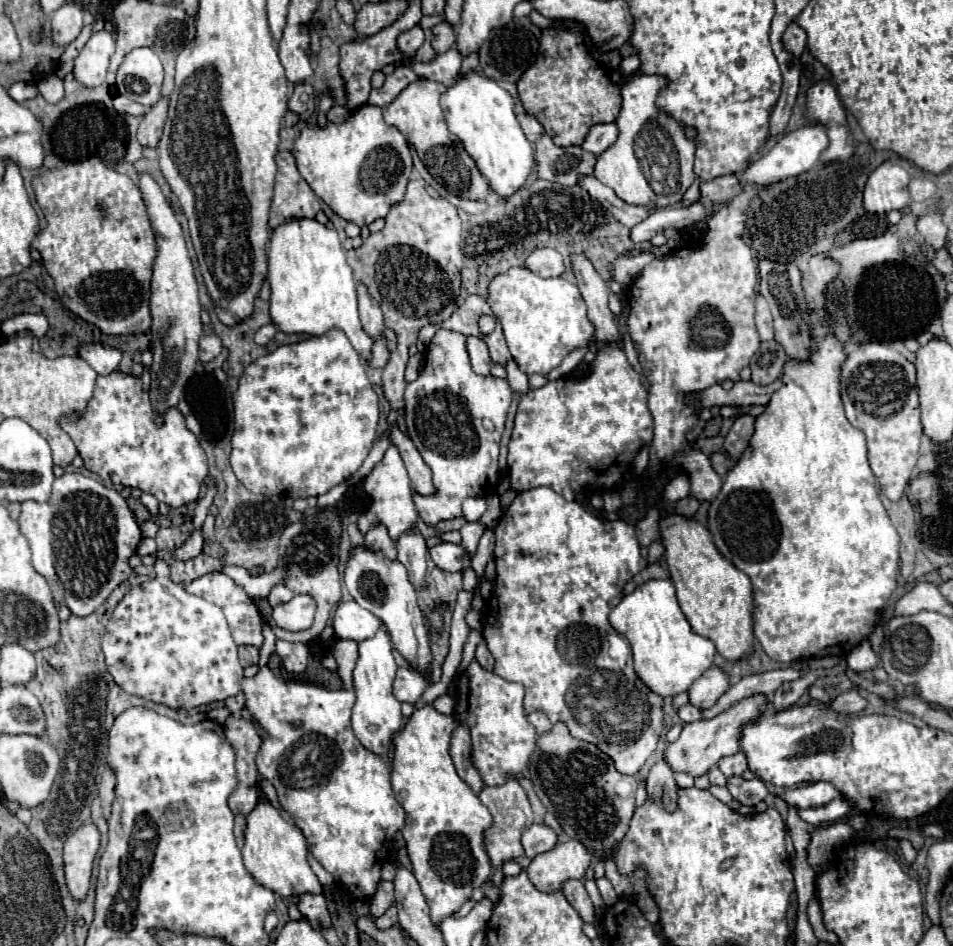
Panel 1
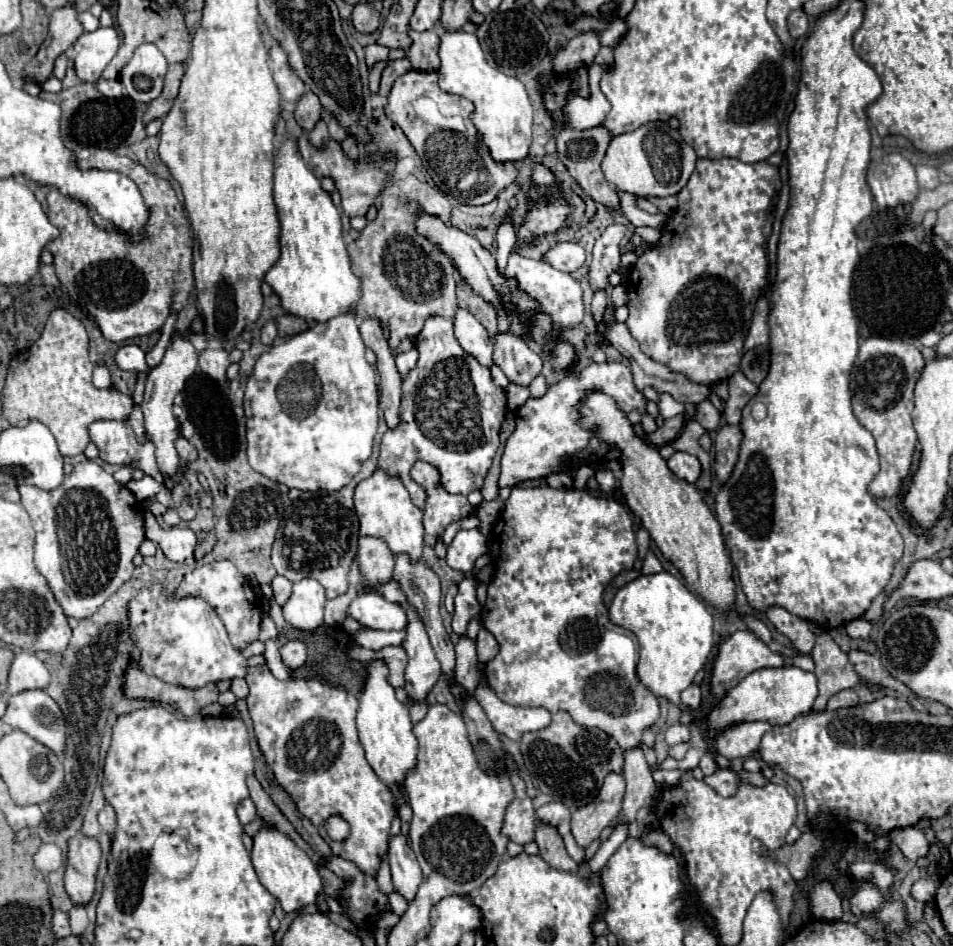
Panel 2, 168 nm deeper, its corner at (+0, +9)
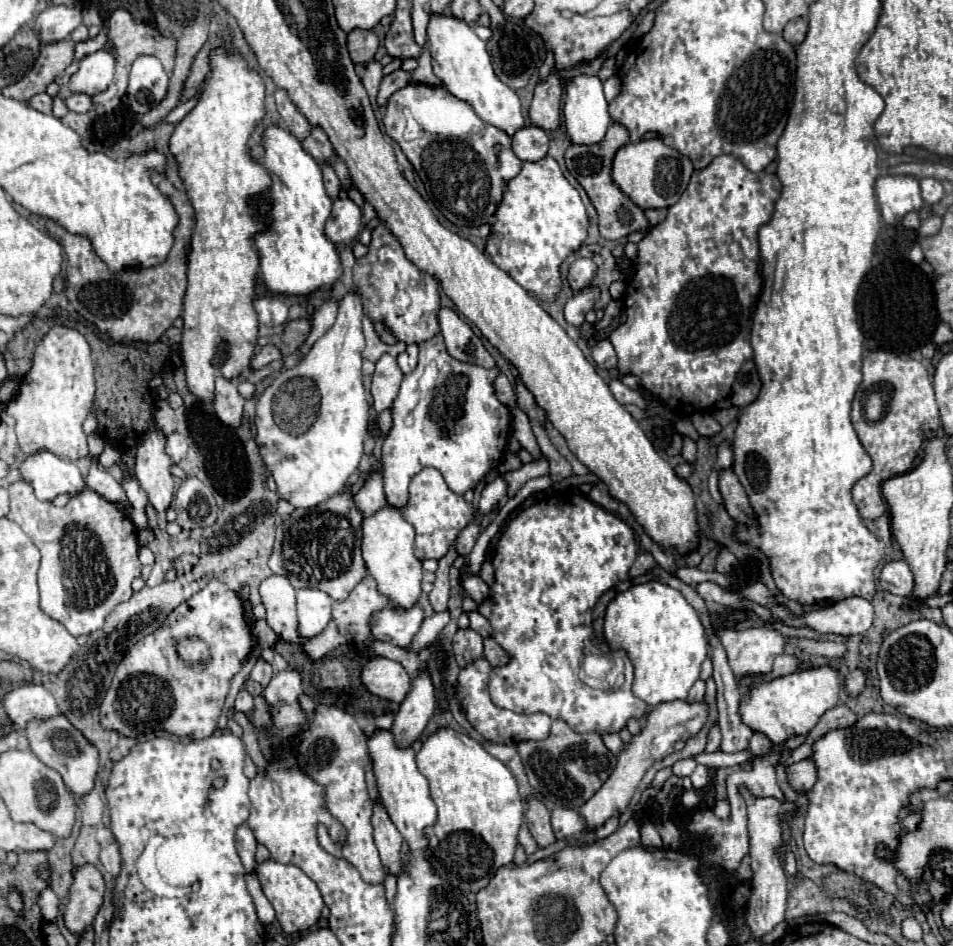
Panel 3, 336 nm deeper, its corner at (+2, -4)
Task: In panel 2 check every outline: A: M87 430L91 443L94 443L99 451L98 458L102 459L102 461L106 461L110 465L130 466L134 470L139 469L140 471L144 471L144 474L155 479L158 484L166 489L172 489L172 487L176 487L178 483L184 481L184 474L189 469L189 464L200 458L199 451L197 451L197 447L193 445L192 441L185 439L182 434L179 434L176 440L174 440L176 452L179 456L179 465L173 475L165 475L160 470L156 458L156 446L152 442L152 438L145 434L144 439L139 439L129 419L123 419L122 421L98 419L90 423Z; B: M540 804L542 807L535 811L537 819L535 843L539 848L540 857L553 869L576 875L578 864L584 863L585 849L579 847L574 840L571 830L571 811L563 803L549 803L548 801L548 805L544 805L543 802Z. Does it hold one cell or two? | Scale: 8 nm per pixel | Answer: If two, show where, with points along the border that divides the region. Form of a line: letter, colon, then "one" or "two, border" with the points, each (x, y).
A: one
B: two, border (537, 822), (553, 826), (562, 839), (565, 850), (579, 863)

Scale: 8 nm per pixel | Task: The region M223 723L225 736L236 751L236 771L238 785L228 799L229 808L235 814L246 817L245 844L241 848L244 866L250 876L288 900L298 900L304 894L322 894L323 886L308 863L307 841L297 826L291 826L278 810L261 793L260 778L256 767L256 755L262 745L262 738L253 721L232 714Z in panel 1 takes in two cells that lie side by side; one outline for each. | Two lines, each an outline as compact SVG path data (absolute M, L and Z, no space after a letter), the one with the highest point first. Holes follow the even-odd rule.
M232 714L223 723L225 736L236 751L236 771L238 785L228 799L229 808L235 814L248 816L258 804L261 789L256 767L256 755L262 745L262 738L253 721Z
M262 794L253 812L245 817L245 844L241 854L245 868L258 884L272 890L275 895L294 901L304 894L323 893L323 886L306 857L307 841L297 826L291 826Z

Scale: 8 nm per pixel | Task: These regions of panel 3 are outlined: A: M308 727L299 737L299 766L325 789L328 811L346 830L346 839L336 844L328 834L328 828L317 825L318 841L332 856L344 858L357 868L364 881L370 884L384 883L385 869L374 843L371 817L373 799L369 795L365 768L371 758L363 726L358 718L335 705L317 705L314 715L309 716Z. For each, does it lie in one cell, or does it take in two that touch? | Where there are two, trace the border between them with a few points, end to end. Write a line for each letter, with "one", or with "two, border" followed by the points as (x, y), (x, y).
A: one

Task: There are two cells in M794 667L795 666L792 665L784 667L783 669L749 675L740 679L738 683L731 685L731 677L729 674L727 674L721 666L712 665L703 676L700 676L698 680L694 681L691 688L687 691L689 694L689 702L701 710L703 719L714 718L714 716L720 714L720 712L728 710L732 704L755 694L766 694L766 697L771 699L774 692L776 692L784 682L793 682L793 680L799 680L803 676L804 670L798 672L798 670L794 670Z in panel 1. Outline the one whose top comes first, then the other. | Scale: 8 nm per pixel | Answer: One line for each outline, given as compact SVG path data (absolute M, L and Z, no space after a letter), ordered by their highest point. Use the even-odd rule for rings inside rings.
M712 665L687 691L689 702L701 711L712 707L729 690L730 680L731 677L721 666Z
M794 665L787 666L783 669L765 671L740 679L738 683L730 685L729 690L720 696L716 704L701 711L703 719L714 718L720 712L728 710L732 704L758 693L766 694L766 697L771 699L774 692L784 682L793 682L793 680L799 680L803 676L804 670L798 672L798 670L794 670L794 667Z

